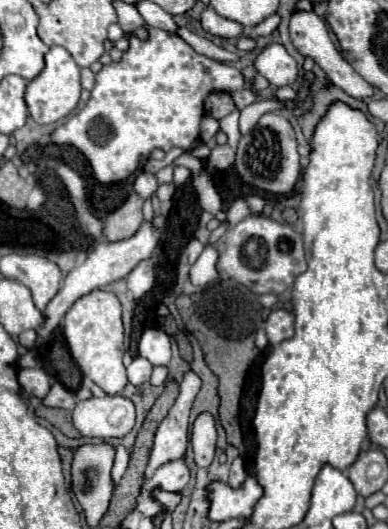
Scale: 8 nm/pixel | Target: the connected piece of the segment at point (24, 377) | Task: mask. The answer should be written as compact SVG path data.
M20 369L18 371L18 383L20 387L30 395L36 395L36 397L44 397L50 389L50 375L42 369Z

